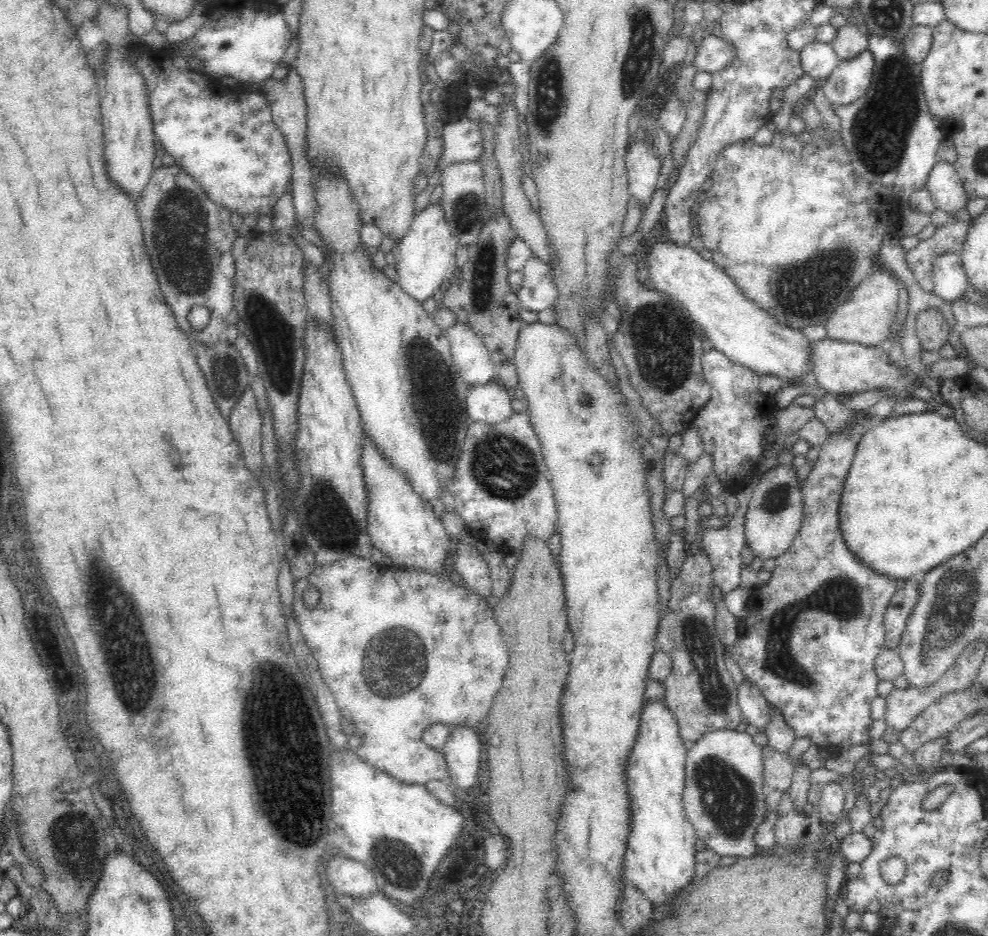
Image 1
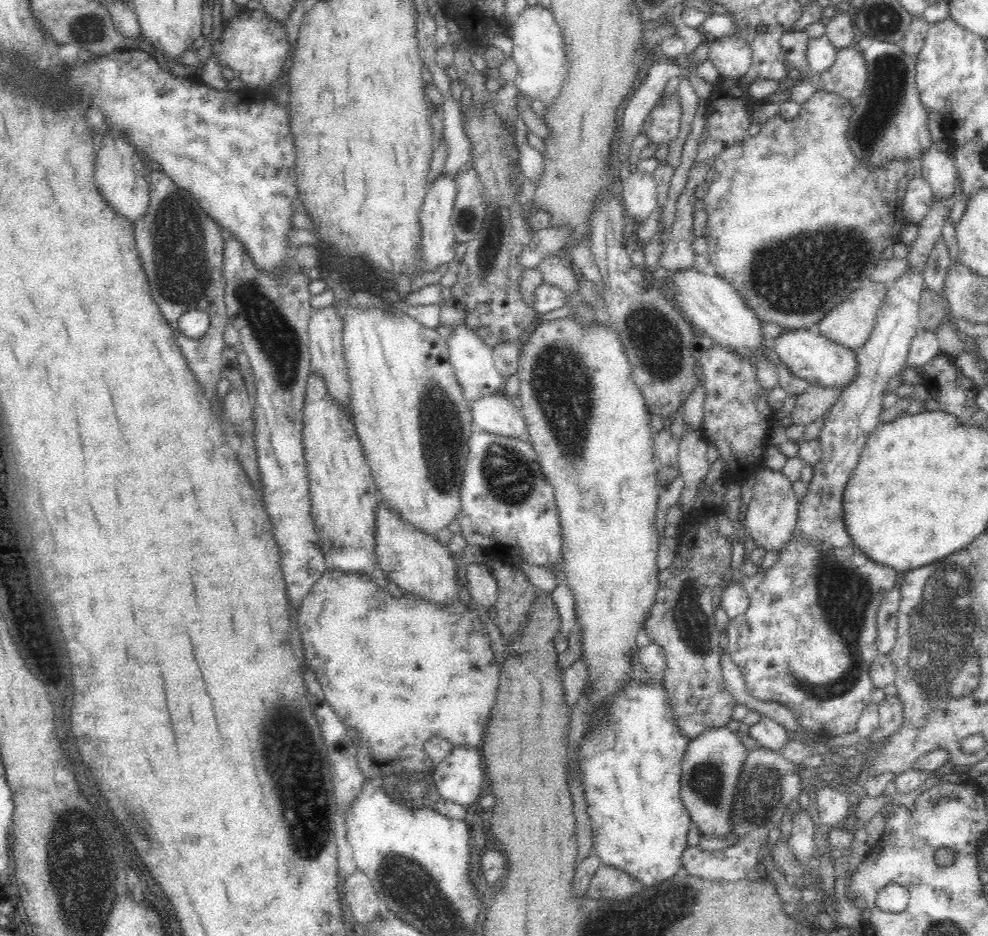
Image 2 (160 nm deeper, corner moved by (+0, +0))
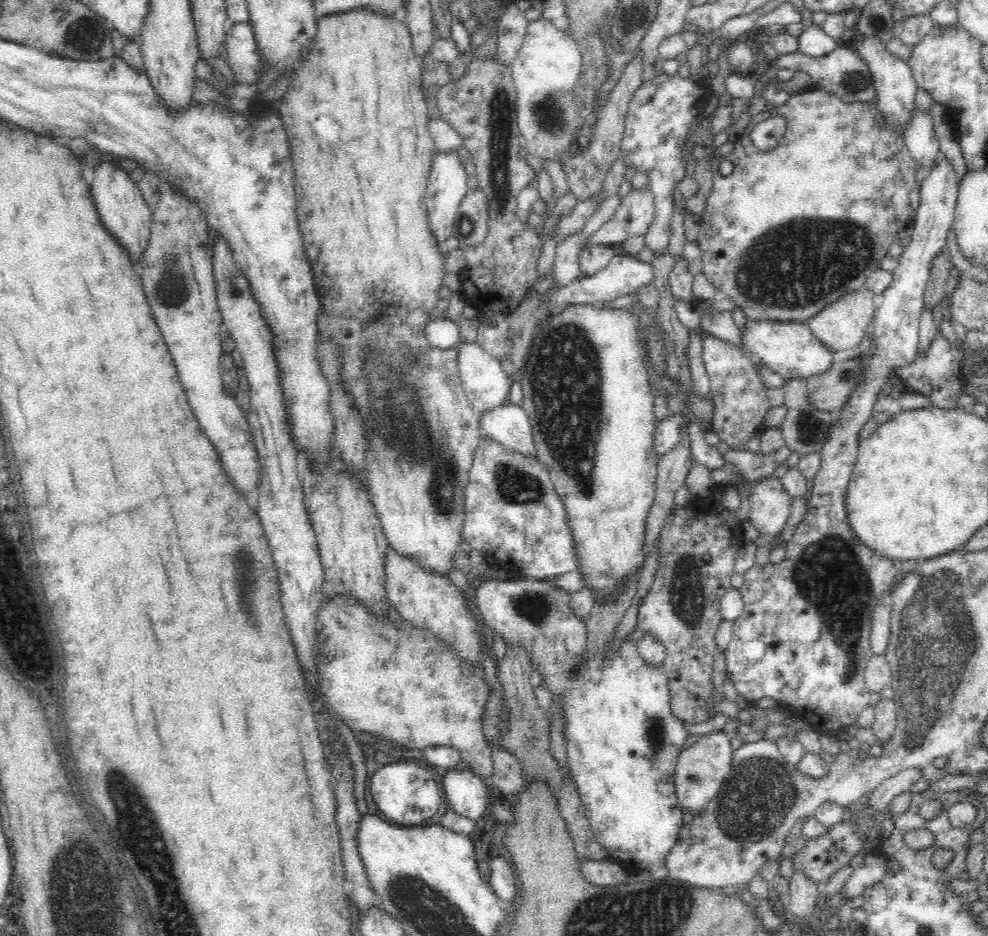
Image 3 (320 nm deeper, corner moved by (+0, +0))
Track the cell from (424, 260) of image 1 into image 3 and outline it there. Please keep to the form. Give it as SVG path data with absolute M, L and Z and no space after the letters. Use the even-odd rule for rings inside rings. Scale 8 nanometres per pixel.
M434 150L433 162L430 164L430 172L427 178L428 188L426 189L425 201L429 225L443 254L446 253L443 242L449 236L453 236L453 226L457 208L459 207L463 196L468 191L468 176L466 175L462 161L463 159L458 155L457 151L450 150L448 152L438 152L437 150Z

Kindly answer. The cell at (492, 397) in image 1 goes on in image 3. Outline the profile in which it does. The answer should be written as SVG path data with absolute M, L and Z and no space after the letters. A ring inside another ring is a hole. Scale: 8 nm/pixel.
M511 402L489 409L479 417L481 430L492 440L526 457L536 457L528 413Z

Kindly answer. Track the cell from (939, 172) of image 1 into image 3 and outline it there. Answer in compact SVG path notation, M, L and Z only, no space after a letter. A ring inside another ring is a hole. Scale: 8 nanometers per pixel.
M914 106L913 118L903 133L903 139L910 156L927 170L945 156L940 151L940 144L934 135L933 118L930 110L920 110Z

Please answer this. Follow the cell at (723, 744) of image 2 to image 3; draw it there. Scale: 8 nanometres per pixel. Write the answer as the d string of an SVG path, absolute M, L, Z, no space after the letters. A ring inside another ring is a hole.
M723 732L709 733L700 737L690 748L680 751L673 780L674 788L678 804L693 815L704 811L706 804L718 794L722 781L729 775L733 755L730 743L731 740Z

